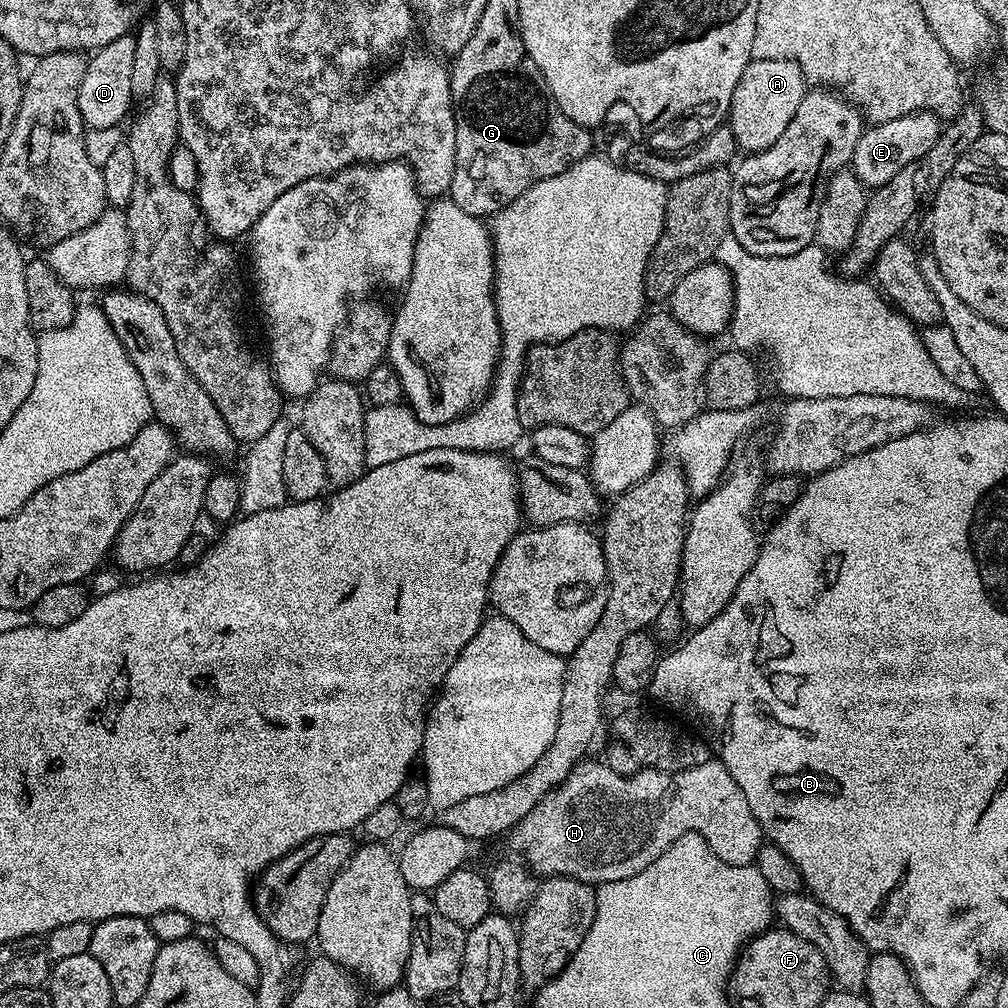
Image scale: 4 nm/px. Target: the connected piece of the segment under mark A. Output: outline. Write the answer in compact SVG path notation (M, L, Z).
M753 60L746 66L738 86L734 86L734 98L728 107L727 127L731 128L741 153L751 154L766 150L778 142L778 137L790 126L790 118L798 110L806 91L802 70L789 60Z

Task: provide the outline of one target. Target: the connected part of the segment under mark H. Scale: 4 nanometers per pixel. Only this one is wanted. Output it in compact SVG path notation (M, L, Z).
M715 758L703 760L681 772L659 772L656 768L641 767L632 776L618 774L603 762L581 762L560 787L542 798L542 802L522 818L510 839L516 843L518 851L528 855L527 863L533 873L544 878L569 876L593 886L618 882L638 874L638 870L646 870L654 858L687 832L696 832L706 838L710 850L730 866L753 863L766 837L750 810L750 802L746 802L746 794L738 790L738 782L730 778L730 770L726 770L724 764Z

